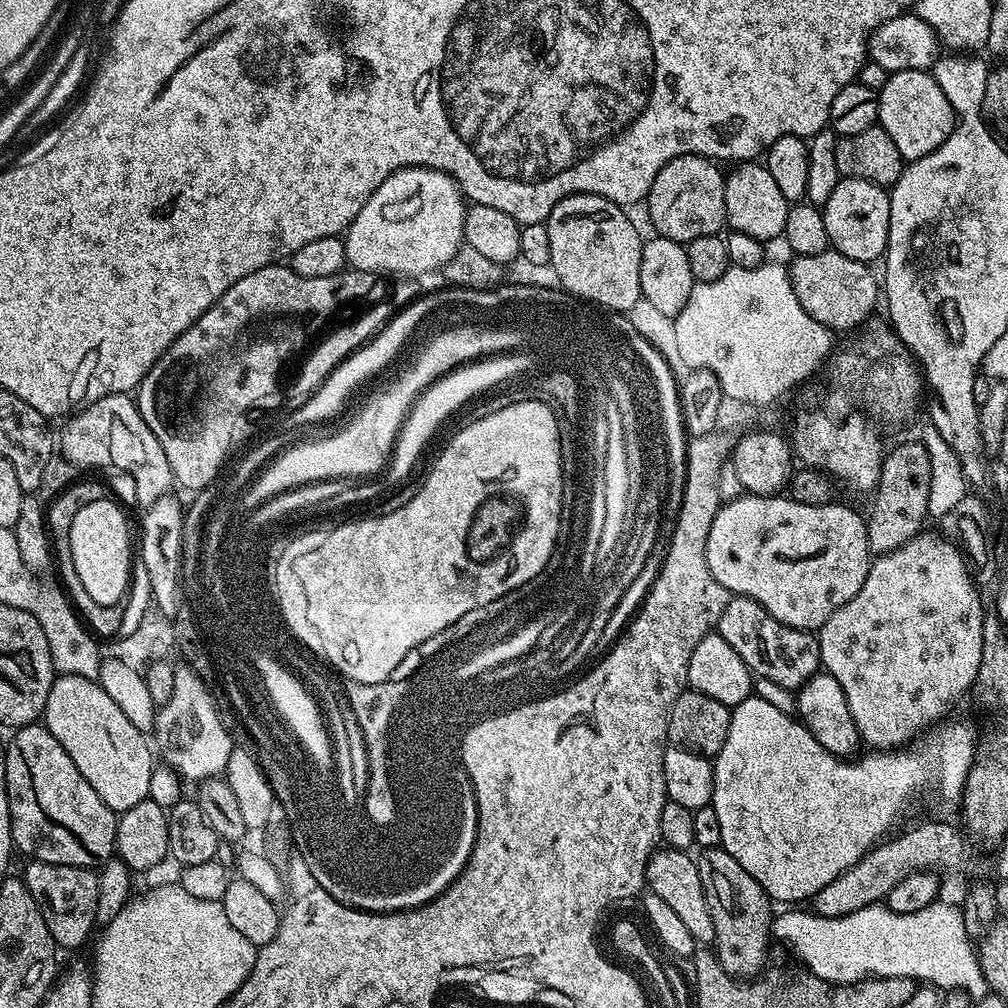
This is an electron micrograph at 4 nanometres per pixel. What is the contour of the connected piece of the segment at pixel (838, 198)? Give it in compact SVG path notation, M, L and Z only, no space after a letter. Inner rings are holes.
M843 177L834 186L834 194L822 206L826 218L829 245L846 258L865 262L879 261L888 249L890 234L890 195L881 185L862 178Z

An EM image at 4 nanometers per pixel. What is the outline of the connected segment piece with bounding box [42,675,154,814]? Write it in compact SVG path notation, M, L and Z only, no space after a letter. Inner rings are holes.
M57 675L50 686L50 698L46 698L42 723L58 742L62 742L82 778L94 786L94 794L98 794L113 812L125 812L130 806L138 806L138 802L149 799L154 767L154 752L148 749L149 737L131 725L129 718L95 679Z

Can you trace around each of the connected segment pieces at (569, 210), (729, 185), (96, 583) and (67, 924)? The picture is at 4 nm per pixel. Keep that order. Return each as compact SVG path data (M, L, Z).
M594 194L562 198L547 218L550 234L550 272L560 279L559 287L583 301L626 313L641 298L642 235L632 225L625 209L613 200Z
M740 162L724 178L724 197L726 198L726 224L733 232L750 234L765 242L779 241L784 234L786 214L790 202L778 190L770 170L760 162Z
M109 498L82 506L74 517L74 526L70 526L70 559L74 562L74 570L78 570L82 586L86 586L86 594L102 606L121 603L120 599L128 588L128 579L132 576L132 560L134 564L134 540L132 544L128 520L114 500Z
M29 859L22 871L24 884L34 894L46 918L46 926L54 938L57 949L80 948L88 940L92 928L97 927L96 911L98 910L98 875L91 868L51 864L41 860Z

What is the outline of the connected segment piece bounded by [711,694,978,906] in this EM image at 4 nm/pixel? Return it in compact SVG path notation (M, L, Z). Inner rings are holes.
M758 695L748 696L741 704L732 708L730 730L726 734L726 742L720 753L714 757L712 769L714 790L712 791L711 805L714 814L718 814L718 822L722 826L722 838L720 839L722 847L734 858L738 858L738 863L750 873L750 878L754 878L754 882L758 882L764 888L769 900L773 902L781 900L784 906L795 905L792 904L795 900L811 901L812 897L818 894L818 890L822 890L822 886L830 886L830 882L834 882L834 878L838 878L838 874L850 870L850 866L854 866L854 862L858 862L868 851L881 843L893 831L891 828L907 814L908 807L923 792L937 792L942 799L954 800L954 802L961 799L967 774L978 753L978 737L976 738L975 730L966 721L952 719L945 719L929 728L927 732L917 736L915 740L895 750L872 750L867 753L869 756L856 760L857 758L841 758L830 754L830 750L823 748L814 738L814 734L810 734L799 719L782 714L782 710L778 710L778 706L770 706L770 702L766 702Z

